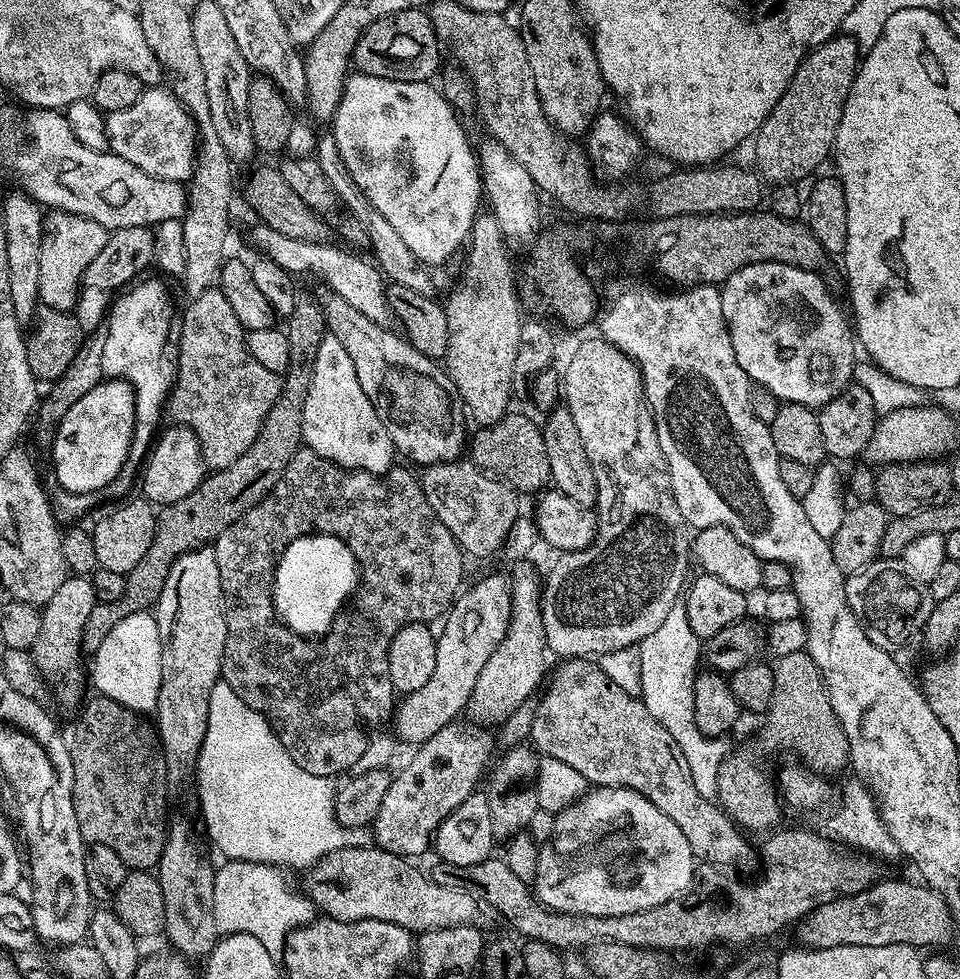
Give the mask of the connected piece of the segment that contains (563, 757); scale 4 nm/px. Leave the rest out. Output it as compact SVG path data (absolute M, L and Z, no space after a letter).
M588 658L565 659L551 676L552 673L547 677L544 696L542 692L539 697L530 737L531 743L536 743L537 753L566 762L566 766L578 770L589 785L597 788L629 788L654 802L654 806L658 806L658 810L662 810L670 822L678 822L697 861L724 868L744 868L753 862L752 848L742 836L741 829L722 808L698 794L698 786L694 786L694 778L690 778L690 766L678 742L674 742L670 730L666 730L666 726L662 726L662 722L658 722L658 718L646 710L643 700L614 686L614 682L602 674L599 663Z

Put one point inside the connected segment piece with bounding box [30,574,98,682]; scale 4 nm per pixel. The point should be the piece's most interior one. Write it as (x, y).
(57, 647)

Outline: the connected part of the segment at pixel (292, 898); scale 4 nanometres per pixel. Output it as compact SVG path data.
M223 861L214 882L214 924L217 935L246 933L258 939L277 960L284 955L285 940L294 929L316 918L313 902L292 888L288 874L274 864Z

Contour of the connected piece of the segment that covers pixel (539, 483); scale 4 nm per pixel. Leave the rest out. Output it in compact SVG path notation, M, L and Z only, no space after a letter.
M515 410L509 411L501 420L485 424L475 429L477 432L470 436L470 459L481 470L497 480L504 481L509 488L517 493L539 493L549 487L550 458L546 458L546 442L539 423L536 424L528 416L523 416Z

